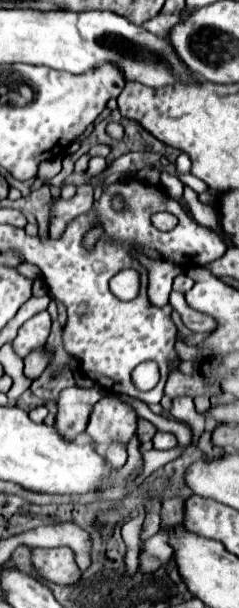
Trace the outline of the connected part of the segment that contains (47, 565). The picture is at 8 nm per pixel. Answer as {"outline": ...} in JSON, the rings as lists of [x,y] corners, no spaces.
{"outline":[[[57,548],[57,550],[31,550],[31,564],[37,574],[53,584],[73,586],[81,580],[81,572],[75,564],[71,548]]]}

